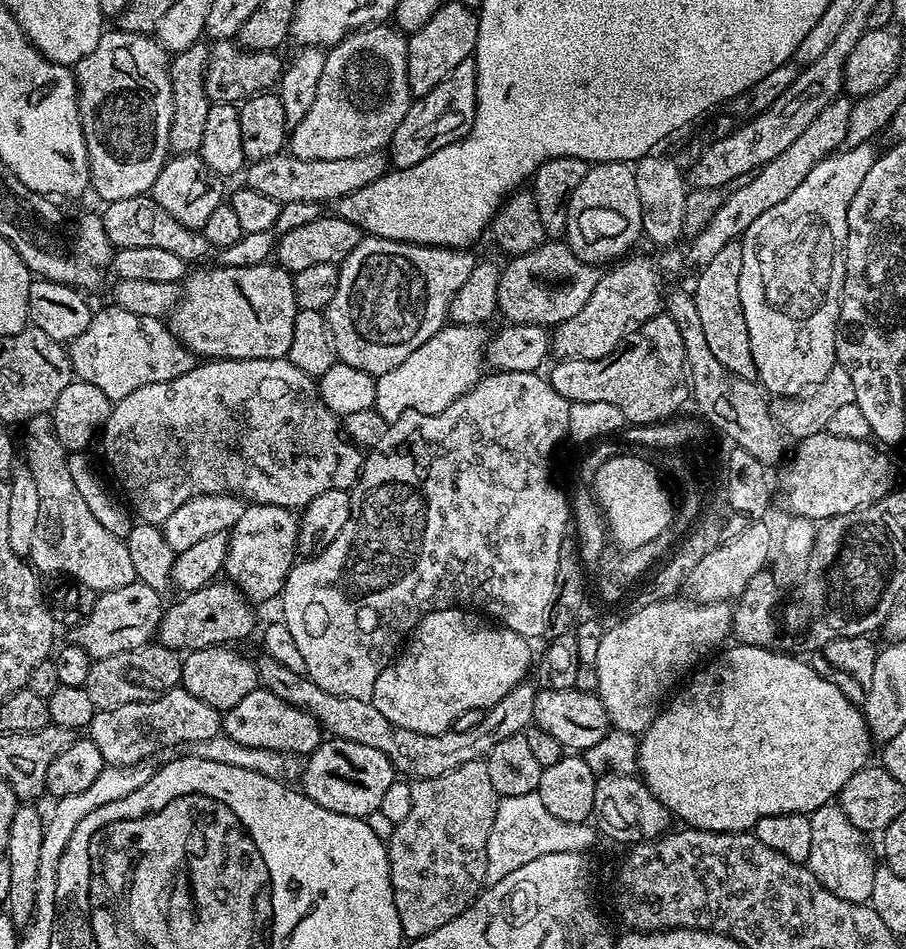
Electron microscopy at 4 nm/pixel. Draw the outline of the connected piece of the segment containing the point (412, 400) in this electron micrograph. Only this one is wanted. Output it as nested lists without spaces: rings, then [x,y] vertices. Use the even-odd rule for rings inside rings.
[[[449,323],[440,333],[418,346],[406,362],[386,370],[376,377],[376,412],[393,424],[409,413],[422,416],[442,414],[462,394],[466,394],[482,379],[486,368],[484,350],[490,339],[489,329],[474,324]]]

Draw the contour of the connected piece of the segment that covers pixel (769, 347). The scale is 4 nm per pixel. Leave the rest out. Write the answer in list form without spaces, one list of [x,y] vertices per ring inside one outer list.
[[[871,143],[859,144],[853,148],[845,147],[837,150],[825,160],[820,160],[810,174],[784,199],[778,202],[778,206],[773,206],[766,210],[744,231],[742,239],[739,241],[742,246],[742,274],[738,274],[738,298],[742,306],[742,314],[746,318],[746,330],[750,338],[752,347],[752,357],[756,363],[756,376],[762,385],[765,393],[773,392],[773,397],[799,397],[801,394],[812,390],[816,385],[822,383],[823,379],[830,374],[836,363],[836,326],[840,322],[840,294],[842,291],[841,281],[838,279],[838,250],[843,249],[844,241],[848,238],[848,215],[850,214],[850,202],[854,202],[854,194],[858,194],[858,186],[866,179],[866,174],[870,174],[868,165],[868,152],[873,147]]]

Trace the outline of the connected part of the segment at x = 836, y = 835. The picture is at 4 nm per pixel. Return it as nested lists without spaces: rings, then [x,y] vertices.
[[[832,802],[823,804],[810,813],[810,854],[806,861],[812,873],[838,898],[863,904],[869,901],[875,869],[864,849],[865,833],[858,831],[840,808]]]

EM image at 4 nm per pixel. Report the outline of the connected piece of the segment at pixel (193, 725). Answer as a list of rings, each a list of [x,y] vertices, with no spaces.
[[[177,686],[166,694],[162,694],[158,700],[118,706],[114,710],[105,712],[97,711],[88,724],[86,732],[94,742],[94,746],[98,748],[98,754],[102,754],[105,765],[114,768],[129,768],[135,764],[141,764],[144,760],[152,760],[160,747],[176,748],[179,744],[195,746],[221,735],[222,713],[214,706],[206,706],[206,702],[194,698],[194,694],[190,694],[182,686]]]

